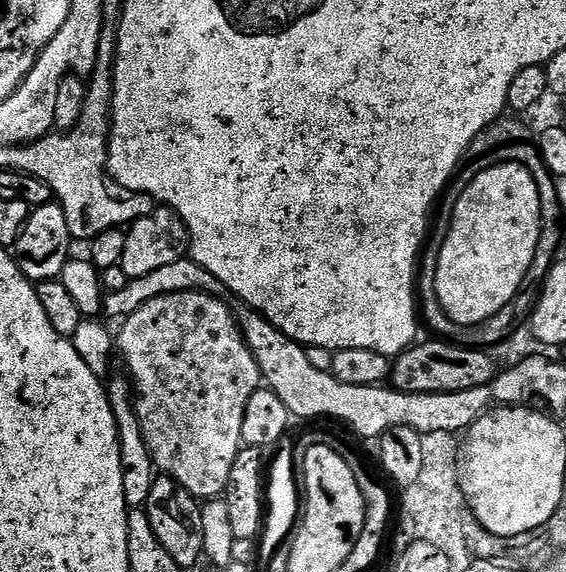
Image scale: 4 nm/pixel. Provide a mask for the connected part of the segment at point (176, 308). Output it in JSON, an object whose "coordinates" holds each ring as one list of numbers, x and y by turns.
{"coordinates":[[168,292,152,302,144,302,144,306,140,306,140,310,136,310,136,314,127,316,121,321,122,329,116,332,116,348,119,353,122,351,122,360,126,363,127,368,125,371,132,381,134,409,138,412,146,445,150,447,150,453,154,455,155,469,159,473,170,476,176,482,180,482,180,486,184,486,184,490,188,490,202,502,221,497,225,493,228,478,232,474,232,466,243,447,242,427,248,398,252,398,252,394,263,383,262,371,258,369,256,358,246,344,241,328,238,327,235,309,233,307,230,309,225,304,226,302,223,297,209,296,206,292]]}

